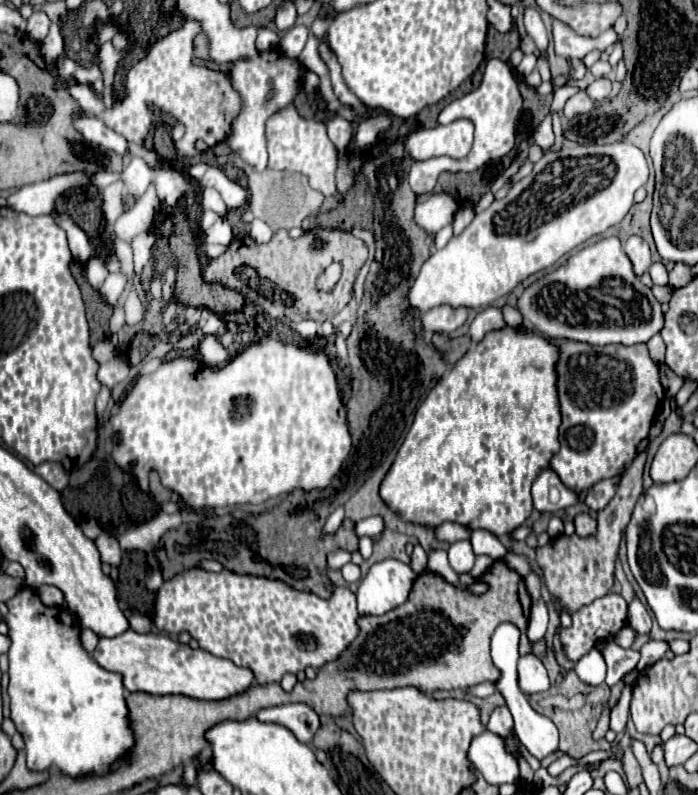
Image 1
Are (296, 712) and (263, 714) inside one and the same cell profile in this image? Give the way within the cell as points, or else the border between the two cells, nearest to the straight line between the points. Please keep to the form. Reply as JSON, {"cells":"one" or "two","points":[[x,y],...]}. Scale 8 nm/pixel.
{"cells":"one","points":[[279,712]]}

